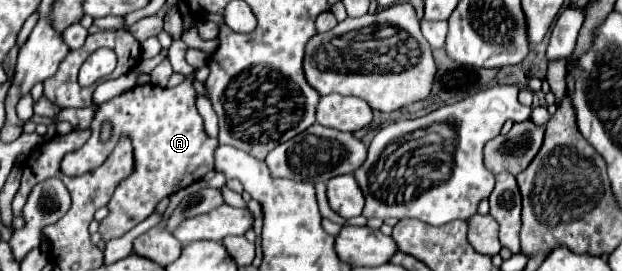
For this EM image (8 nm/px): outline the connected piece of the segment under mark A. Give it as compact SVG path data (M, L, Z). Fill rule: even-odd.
M189 74L181 84L173 88L159 88L155 84L135 86L107 100L99 106L99 112L95 114L95 120L91 124L91 138L81 146L81 150L65 154L65 158L61 160L63 174L81 176L105 162L105 158L115 148L119 136L131 136L135 150L135 172L129 176L129 182L121 182L109 202L111 214L101 222L99 228L105 242L109 238L119 238L129 232L155 210L159 200L193 184L195 178L199 180L215 168L213 152L217 150L219 142L203 132L203 120L195 108L193 78L195 74ZM103 122L113 124L113 136L107 142L101 140Z

